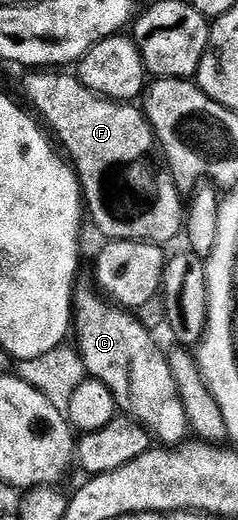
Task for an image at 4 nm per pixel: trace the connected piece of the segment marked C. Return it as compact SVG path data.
M88 286L88 298L80 298L75 292L72 316L74 334L78 336L76 348L86 366L86 371L93 379L100 380L108 386L119 411L141 424L159 443L166 446L183 443L190 434L189 424L176 380L172 376L169 357L160 350L149 330L134 317L137 315L111 304L95 287Z

